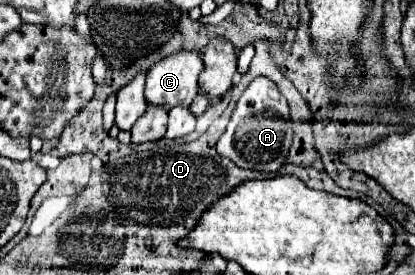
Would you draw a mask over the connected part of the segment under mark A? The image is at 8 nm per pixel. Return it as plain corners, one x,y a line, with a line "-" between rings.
259,76
249,84
241,100
237,102
227,132
219,138
217,152
233,160
239,168
277,172
287,162
291,142
293,142
293,126
291,126
289,106
281,98
281,92
275,86
275,82
271,82
265,76

